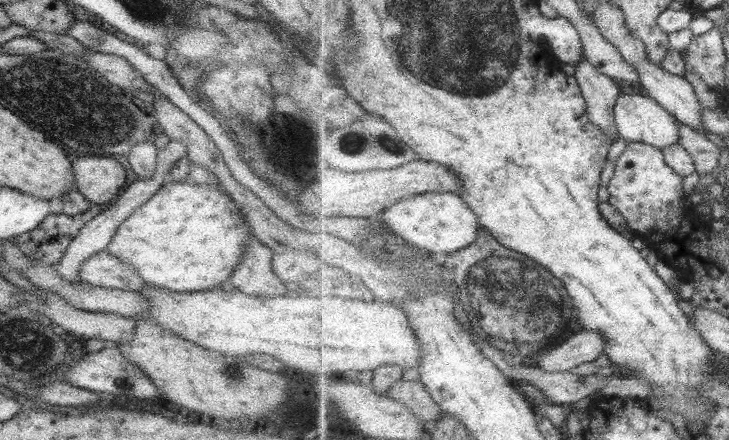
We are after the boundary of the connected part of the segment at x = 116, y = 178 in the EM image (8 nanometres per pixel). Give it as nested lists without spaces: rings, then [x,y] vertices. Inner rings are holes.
[[[85,156],[74,162],[78,191],[91,203],[104,204],[116,199],[120,188],[126,184],[126,170],[112,156]]]

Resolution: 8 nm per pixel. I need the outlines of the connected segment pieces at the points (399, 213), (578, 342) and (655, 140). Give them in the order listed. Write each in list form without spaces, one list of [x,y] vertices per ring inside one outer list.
[[[424,193],[399,200],[383,214],[384,222],[394,233],[408,243],[432,252],[434,256],[447,257],[452,252],[464,250],[478,240],[482,228],[480,217],[459,193]]]
[[[582,330],[565,344],[544,352],[536,365],[548,373],[568,373],[604,356],[606,339],[599,330]]]
[[[637,91],[623,93],[619,98],[616,112],[619,134],[629,142],[645,142],[664,151],[665,148],[680,144],[682,140],[679,119],[648,95],[639,94]]]

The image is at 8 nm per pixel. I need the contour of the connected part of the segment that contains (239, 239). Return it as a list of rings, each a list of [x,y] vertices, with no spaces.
[[[169,179],[150,202],[146,202],[126,222],[120,224],[106,250],[123,263],[134,266],[148,285],[166,286],[170,291],[182,293],[212,291],[220,288],[220,284],[226,282],[239,266],[250,234],[251,228],[245,214],[237,209],[237,203],[226,191],[209,184],[197,185],[189,180],[181,182]]]

